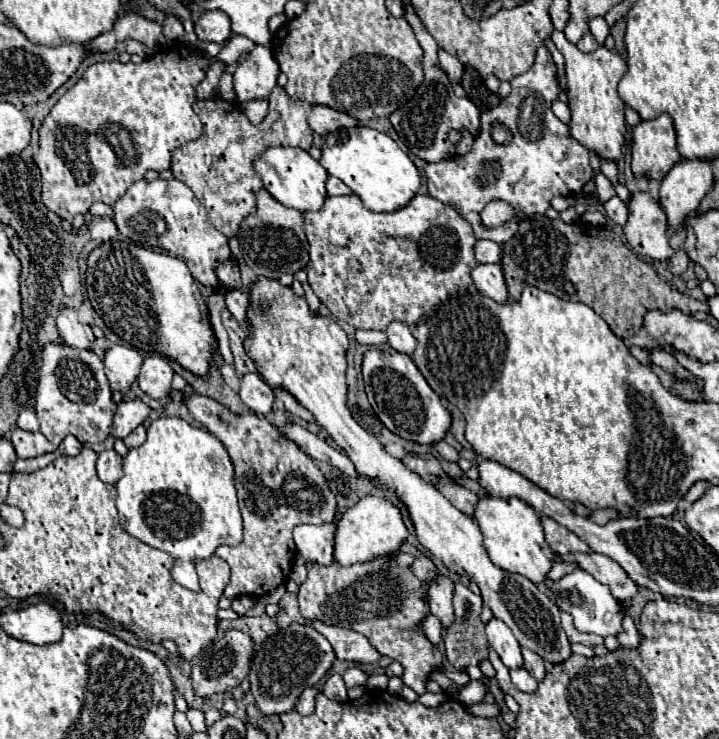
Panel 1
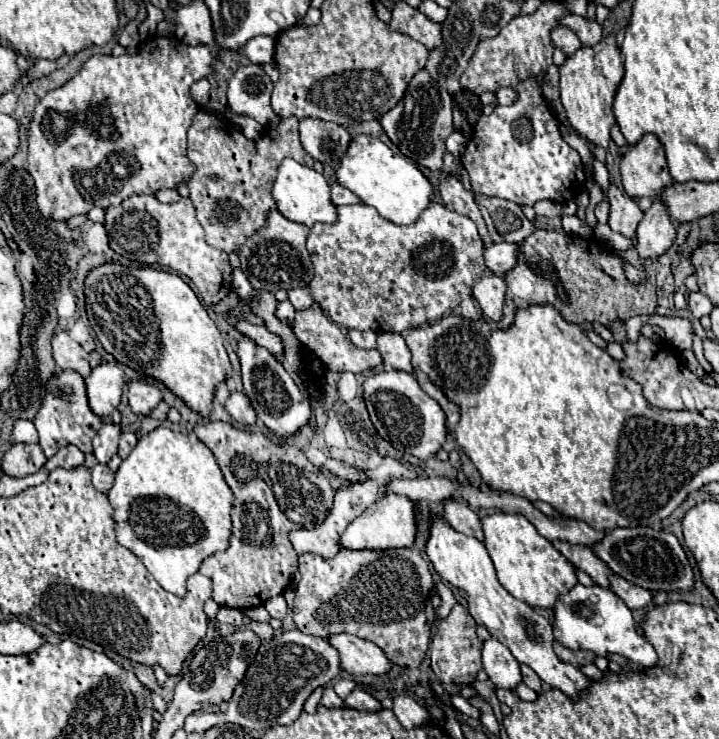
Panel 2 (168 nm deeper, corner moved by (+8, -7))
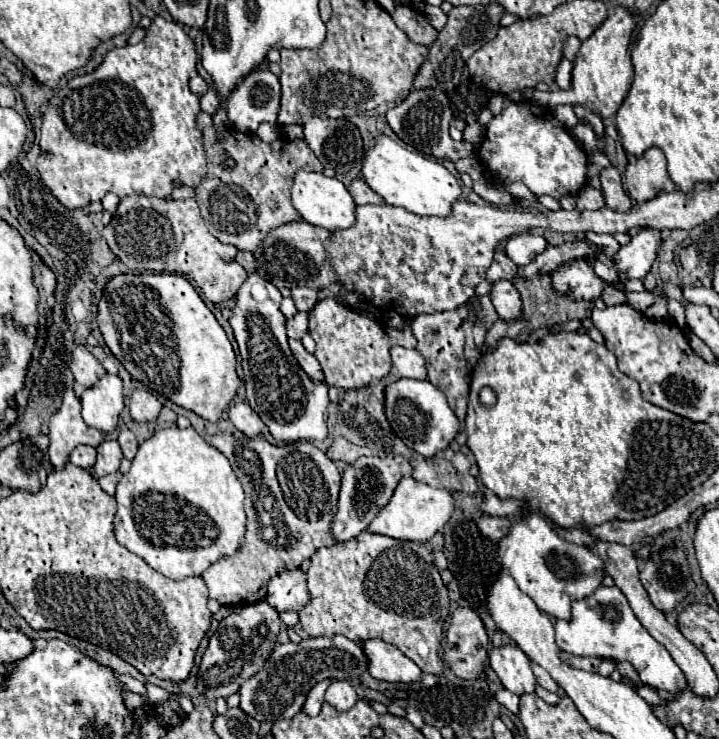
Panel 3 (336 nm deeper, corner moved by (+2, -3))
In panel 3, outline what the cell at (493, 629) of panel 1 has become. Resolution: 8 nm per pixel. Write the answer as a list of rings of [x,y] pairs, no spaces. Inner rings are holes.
[[[508,643],[500,647],[492,647],[490,665],[508,691],[516,695],[534,691],[536,679],[530,669],[530,659],[524,655],[520,647]]]

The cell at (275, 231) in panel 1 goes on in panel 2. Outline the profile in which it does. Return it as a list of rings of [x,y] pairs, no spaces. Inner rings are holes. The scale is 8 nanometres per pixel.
[[[270,211],[266,227],[256,231],[240,249],[240,265],[244,275],[250,279],[254,289],[264,289],[276,293],[278,289],[290,291],[296,287],[306,287],[314,275],[310,255],[306,251],[306,237],[310,229],[306,225],[286,219],[280,211]]]

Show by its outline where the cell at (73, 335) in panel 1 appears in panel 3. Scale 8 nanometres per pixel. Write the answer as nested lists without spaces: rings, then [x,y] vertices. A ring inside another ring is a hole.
[[[76,345],[70,357],[72,357],[70,371],[82,387],[92,387],[96,383],[96,379],[100,379],[100,375],[106,373],[104,367],[100,365],[100,361],[96,361],[96,357],[84,345]]]

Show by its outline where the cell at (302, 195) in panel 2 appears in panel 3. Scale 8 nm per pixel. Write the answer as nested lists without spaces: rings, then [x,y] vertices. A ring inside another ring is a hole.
[[[300,169],[294,175],[294,185],[292,185],[290,193],[292,193],[292,205],[304,221],[318,225],[318,227],[324,227],[328,231],[352,227],[356,203],[348,195],[348,189],[336,177],[326,177],[324,173]]]

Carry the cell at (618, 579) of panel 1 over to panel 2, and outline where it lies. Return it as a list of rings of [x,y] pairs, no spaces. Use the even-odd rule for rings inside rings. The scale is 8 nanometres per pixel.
[[[612,575],[610,577],[610,583],[612,583],[612,591],[630,607],[630,609],[642,609],[646,607],[652,599],[654,599],[654,591],[648,591],[644,587],[638,587],[638,585],[632,585],[630,581],[618,577],[618,575]]]

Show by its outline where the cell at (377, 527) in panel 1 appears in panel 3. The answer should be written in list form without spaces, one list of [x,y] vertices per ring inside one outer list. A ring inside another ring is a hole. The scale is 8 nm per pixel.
[[[404,477],[398,483],[388,505],[382,507],[378,511],[378,515],[374,517],[374,521],[368,525],[368,531],[378,533],[378,535],[386,535],[392,539],[426,543],[428,539],[434,537],[434,533],[438,529],[442,529],[448,523],[452,511],[454,511],[454,499],[446,489],[434,489],[434,487],[420,483],[412,477]]]

